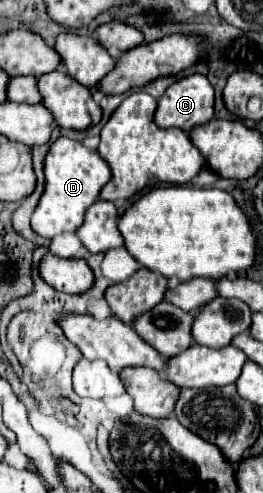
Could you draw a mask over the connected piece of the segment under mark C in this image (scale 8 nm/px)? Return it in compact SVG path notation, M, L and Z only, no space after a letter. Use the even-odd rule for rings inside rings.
M202 74L174 82L158 100L156 124L160 128L180 128L190 132L214 118L214 88Z

